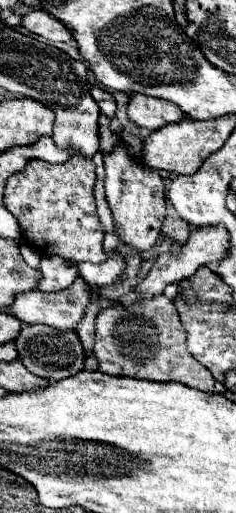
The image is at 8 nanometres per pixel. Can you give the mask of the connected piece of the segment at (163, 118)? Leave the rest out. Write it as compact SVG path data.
M130 95L128 103L128 117L130 121L138 123L144 129L156 131L168 123L178 123L184 119L184 113L178 105L166 99L154 99L148 95Z

